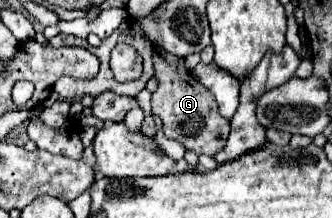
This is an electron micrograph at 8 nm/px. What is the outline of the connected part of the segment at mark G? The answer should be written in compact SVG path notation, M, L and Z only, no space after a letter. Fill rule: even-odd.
M156 46L152 60L154 78L158 80L158 88L152 92L152 112L160 118L164 136L180 142L186 150L194 150L196 154L214 156L214 152L220 152L226 144L230 122L220 116L212 92L198 84L198 80L186 70L182 58L168 54L164 48Z

